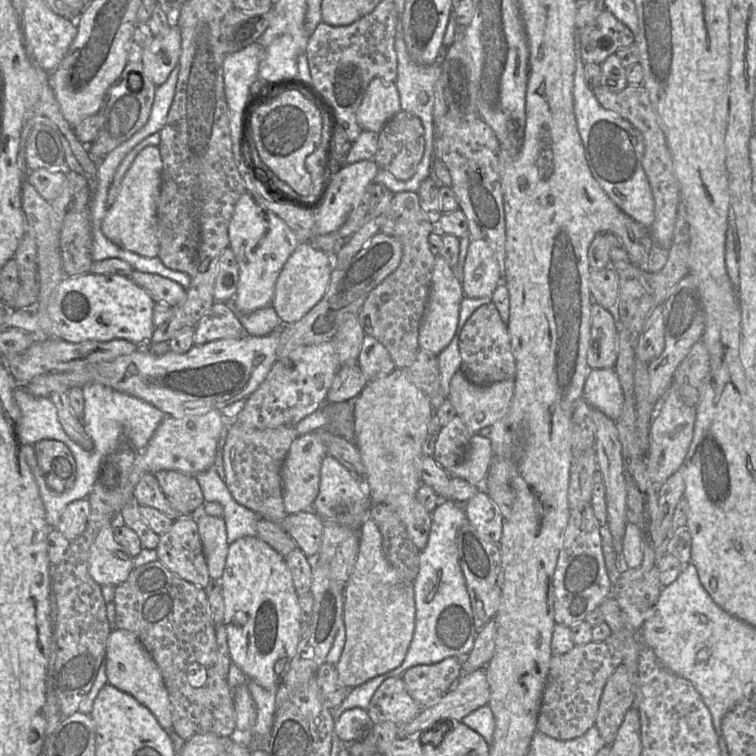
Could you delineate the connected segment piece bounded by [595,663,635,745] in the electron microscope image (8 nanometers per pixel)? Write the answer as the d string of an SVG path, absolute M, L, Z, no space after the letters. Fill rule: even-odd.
M624 663L608 678L599 702L595 720L606 745L614 740L627 711L635 706L634 686Z

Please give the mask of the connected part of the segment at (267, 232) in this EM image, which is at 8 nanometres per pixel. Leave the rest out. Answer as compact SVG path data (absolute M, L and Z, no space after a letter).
M245 191L235 204L228 235L229 247L233 250L239 267L234 307L240 313L249 314L271 305L279 274L300 243L295 233L281 218Z

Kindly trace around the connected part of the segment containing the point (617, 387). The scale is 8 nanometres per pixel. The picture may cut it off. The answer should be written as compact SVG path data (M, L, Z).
M614 368L591 369L582 398L593 409L617 420L623 412L624 394Z

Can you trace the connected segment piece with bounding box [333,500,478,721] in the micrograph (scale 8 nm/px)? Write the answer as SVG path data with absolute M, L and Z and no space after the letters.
M440 500L431 513L428 542L420 551L419 571L413 581L415 629L407 654L397 668L351 688L342 703L333 709L335 721L348 709L361 708L367 711L374 693L385 679L402 678L403 673L412 666L434 664L448 657L466 657L472 650L478 631L457 551L458 531L466 521L464 505L453 500Z

